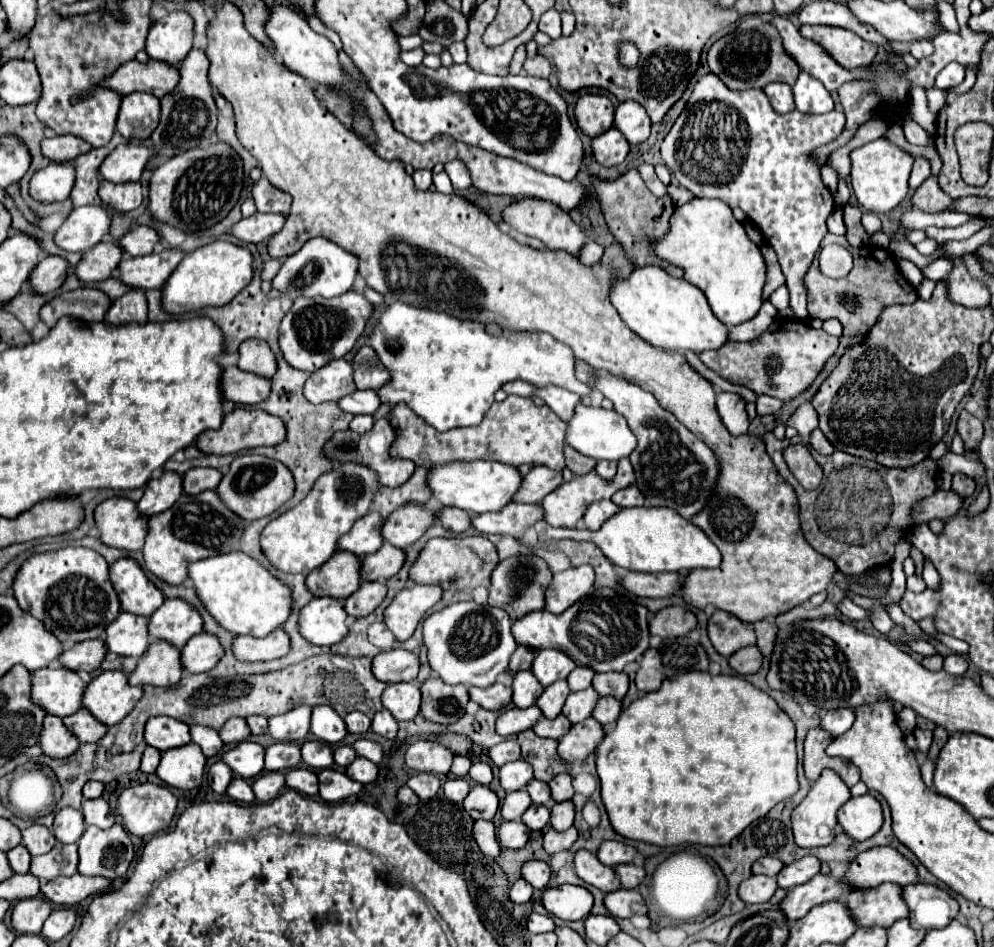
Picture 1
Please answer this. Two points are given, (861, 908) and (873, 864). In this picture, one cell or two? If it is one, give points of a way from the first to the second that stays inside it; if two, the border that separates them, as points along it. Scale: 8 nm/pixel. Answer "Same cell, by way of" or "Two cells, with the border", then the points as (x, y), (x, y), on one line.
Two cells, with the border (855, 889), (868, 889), (885, 883), (894, 883), (903, 887)

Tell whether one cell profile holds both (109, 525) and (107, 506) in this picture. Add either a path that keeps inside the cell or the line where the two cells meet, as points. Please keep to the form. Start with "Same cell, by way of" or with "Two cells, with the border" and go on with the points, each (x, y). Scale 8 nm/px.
Same cell, by way of (109, 516)

